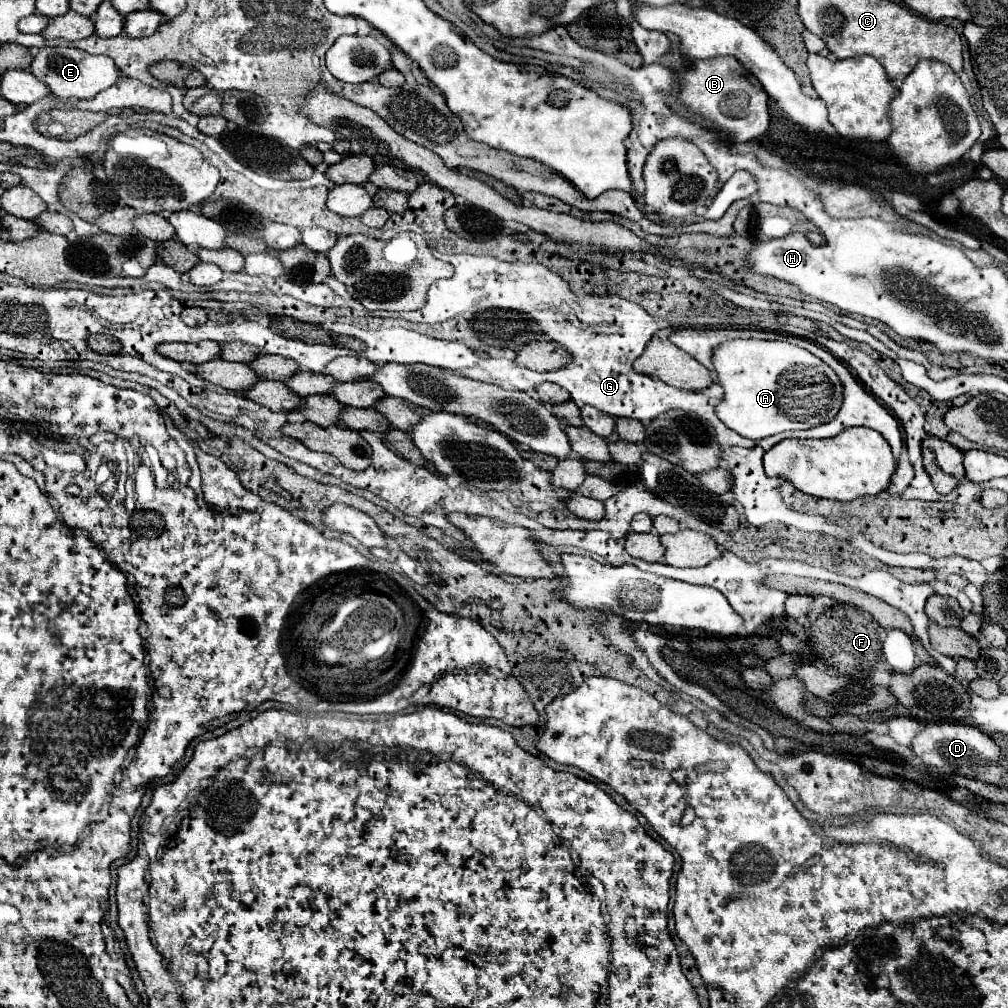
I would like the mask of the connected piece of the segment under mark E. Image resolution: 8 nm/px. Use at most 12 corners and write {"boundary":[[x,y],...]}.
{"boundary":[[42,47],[30,65],[62,99],[112,87],[110,57],[76,47]]}

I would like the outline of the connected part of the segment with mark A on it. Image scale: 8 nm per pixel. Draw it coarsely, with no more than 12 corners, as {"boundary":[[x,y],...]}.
{"boundary":[[730,339],[716,417],[748,439],[828,423],[836,373],[790,343]]}

